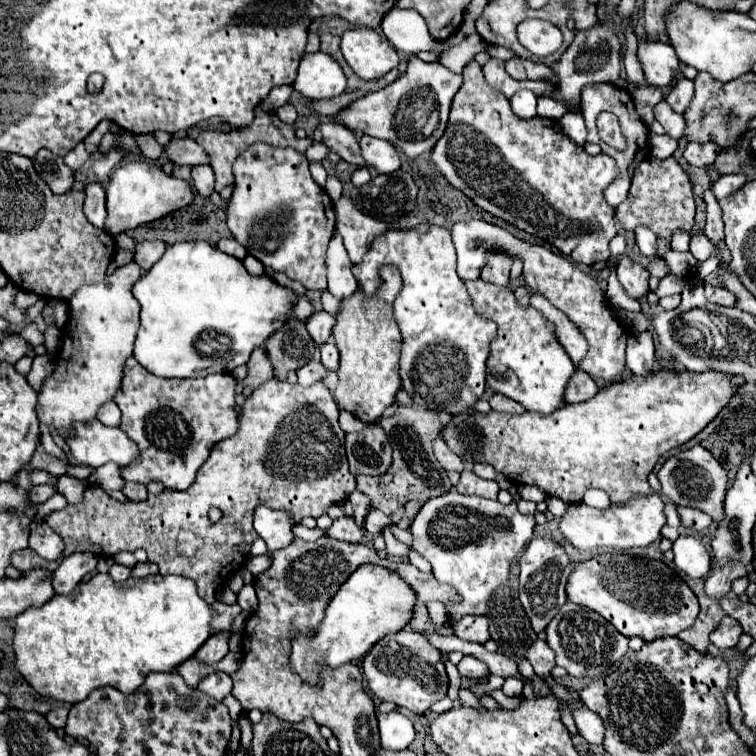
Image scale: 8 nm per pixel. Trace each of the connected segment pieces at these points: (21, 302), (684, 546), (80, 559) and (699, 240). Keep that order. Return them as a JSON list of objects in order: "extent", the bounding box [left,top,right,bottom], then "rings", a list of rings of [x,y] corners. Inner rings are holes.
[{"extent":[15,291,41,309],"rings":[[[19,291],[17,293],[17,297],[15,297],[15,305],[19,307],[19,309],[27,309],[27,307],[31,307],[33,303],[37,303],[41,297],[39,295],[35,295],[35,293],[27,293],[27,291]]]},{"extent":[673,537,711,579],"rings":[[[679,537],[673,542],[673,553],[673,561],[679,571],[693,579],[707,577],[711,569],[711,557],[697,537]]]},{"extent":[53,553,97,595],"rings":[[[73,553],[53,573],[53,589],[57,595],[69,595],[85,573],[93,571],[97,557],[93,553]]]},{"extent":[691,235,721,261],"rings":[[[699,235],[695,239],[691,239],[691,253],[697,261],[705,261],[709,257],[717,257],[721,259],[721,251],[705,237],[705,235]]]}]

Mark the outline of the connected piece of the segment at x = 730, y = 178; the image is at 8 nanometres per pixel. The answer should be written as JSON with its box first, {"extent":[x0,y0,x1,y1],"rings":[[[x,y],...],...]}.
{"extent":[713,175,745,199],"rings":[[[723,175],[713,183],[713,195],[715,199],[725,199],[727,195],[735,193],[737,189],[741,189],[745,185],[745,175]]]}

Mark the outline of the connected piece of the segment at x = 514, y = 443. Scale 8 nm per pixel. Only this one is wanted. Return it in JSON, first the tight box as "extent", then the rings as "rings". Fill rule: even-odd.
{"extent":[443,371,737,503],"rings":[[[659,371],[649,377],[629,377],[621,383],[613,383],[601,389],[595,399],[563,405],[551,415],[525,411],[521,415],[511,413],[459,413],[451,423],[443,427],[443,439],[469,467],[473,463],[489,463],[495,471],[503,473],[513,485],[535,485],[547,495],[555,495],[565,503],[579,503],[585,489],[603,489],[613,503],[625,503],[635,493],[649,493],[647,475],[653,471],[657,459],[673,447],[679,447],[693,439],[731,399],[737,385],[731,385],[731,377],[717,371],[705,373],[673,373]]]}

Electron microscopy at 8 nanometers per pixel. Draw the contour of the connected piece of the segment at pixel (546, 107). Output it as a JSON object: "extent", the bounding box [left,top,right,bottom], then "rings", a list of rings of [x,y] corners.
{"extent":[537,97,567,119],"rings":[[[539,97],[537,101],[537,115],[549,117],[549,119],[561,119],[567,113],[567,105],[563,101],[557,101],[553,97]]]}

